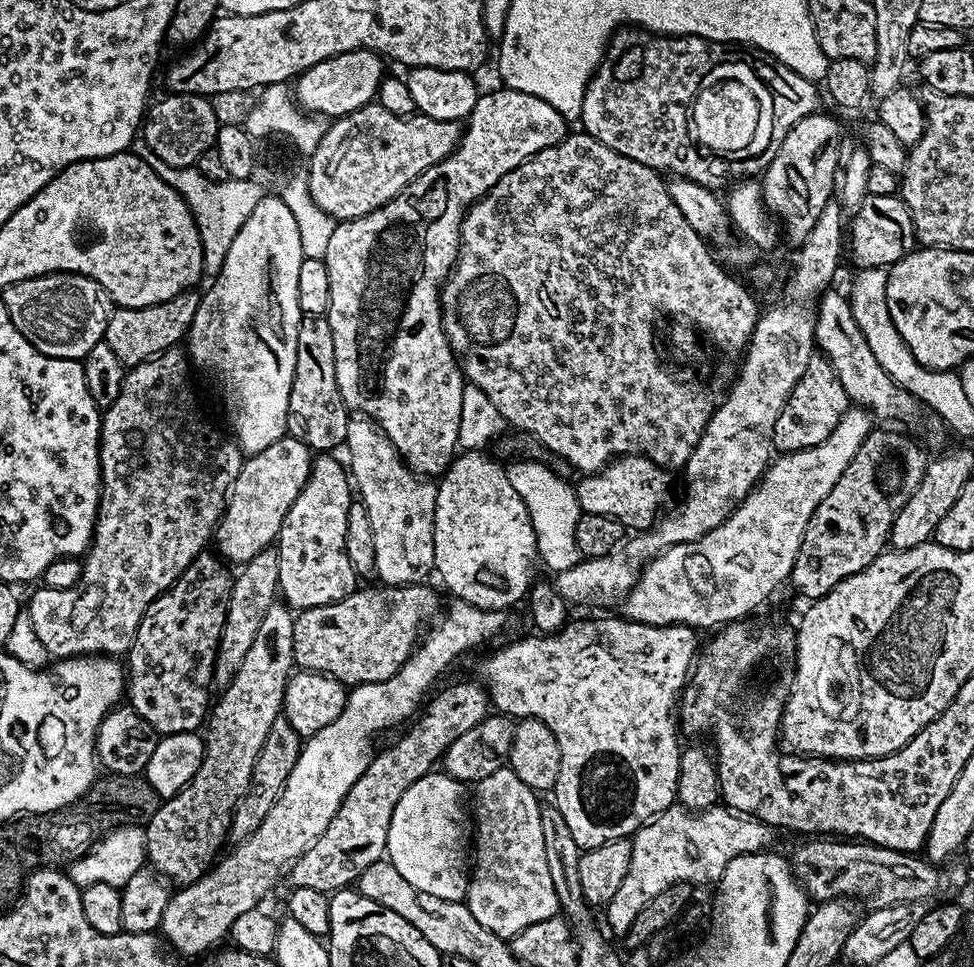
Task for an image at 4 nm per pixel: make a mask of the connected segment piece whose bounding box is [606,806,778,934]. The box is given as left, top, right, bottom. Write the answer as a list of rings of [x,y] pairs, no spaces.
[[[679,806],[667,808],[659,816],[653,816],[631,837],[630,870],[626,870],[622,886],[618,886],[614,898],[606,905],[609,926],[617,934],[626,933],[642,908],[667,887],[677,882],[693,886],[719,882],[734,858],[771,849],[775,836],[778,832],[772,825],[763,824],[753,816],[745,816],[727,806],[707,808],[705,812],[690,812]]]

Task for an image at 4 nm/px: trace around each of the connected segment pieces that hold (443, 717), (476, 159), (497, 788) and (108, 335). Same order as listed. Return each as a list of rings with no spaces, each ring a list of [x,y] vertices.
[[[477,681],[474,682],[458,682],[442,689],[436,696],[434,694],[410,726],[413,727],[373,757],[362,778],[354,782],[340,803],[338,814],[334,814],[327,830],[292,863],[292,888],[310,886],[310,890],[322,890],[329,894],[338,892],[355,885],[366,866],[374,866],[374,862],[385,859],[390,818],[394,818],[398,798],[402,798],[402,794],[406,794],[418,778],[433,771],[450,743],[489,715],[488,695]]]
[[[497,86],[493,92],[477,95],[474,110],[468,116],[466,127],[463,129],[460,142],[456,151],[451,152],[445,160],[430,166],[414,182],[410,182],[388,204],[383,204],[378,210],[370,214],[362,214],[362,218],[353,220],[341,220],[336,225],[334,234],[330,234],[330,246],[326,246],[324,261],[326,262],[326,274],[330,274],[330,306],[326,313],[330,322],[330,330],[334,334],[334,362],[336,363],[336,377],[338,378],[338,390],[344,399],[344,405],[350,410],[358,411],[367,419],[373,420],[386,434],[386,438],[398,450],[404,463],[421,478],[439,478],[448,469],[448,465],[454,459],[459,442],[459,422],[462,417],[462,396],[466,385],[466,377],[462,371],[461,361],[454,353],[454,345],[448,340],[444,332],[444,317],[440,314],[440,289],[444,287],[444,281],[448,279],[449,272],[456,266],[456,255],[460,253],[460,227],[464,221],[464,214],[476,201],[482,199],[496,183],[510,170],[514,170],[523,160],[538,155],[551,144],[562,142],[569,135],[570,124],[564,119],[554,106],[548,102],[542,102],[534,94],[522,94],[522,90]]]
[[[511,766],[494,770],[494,774],[475,781],[476,808],[474,804],[474,863],[470,868],[466,903],[470,914],[496,936],[511,938],[534,922],[546,922],[546,918],[560,912],[558,894],[554,890],[554,878],[550,878],[550,865],[546,862],[546,838],[542,838],[541,801]]]
[[[196,290],[180,292],[173,300],[158,302],[141,308],[117,307],[108,319],[104,331],[103,343],[118,354],[125,366],[141,364],[144,360],[167,352],[169,348],[177,347],[187,337],[190,326],[194,322],[194,314],[198,314],[201,293]]]

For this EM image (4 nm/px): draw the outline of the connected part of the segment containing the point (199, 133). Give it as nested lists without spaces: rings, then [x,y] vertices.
[[[164,94],[164,97],[147,109],[142,121],[142,135],[150,150],[170,166],[191,168],[206,150],[216,143],[220,129],[218,118],[214,118],[211,99],[199,94]]]

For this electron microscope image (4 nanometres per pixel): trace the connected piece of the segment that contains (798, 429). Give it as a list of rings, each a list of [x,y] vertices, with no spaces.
[[[814,354],[810,362],[806,362],[806,370],[802,378],[790,390],[790,398],[786,398],[786,406],[782,406],[782,414],[778,414],[778,422],[774,422],[772,447],[777,453],[797,452],[810,446],[818,446],[818,442],[826,442],[848,412],[850,401],[846,390],[842,390],[842,382],[838,382],[838,374],[834,374],[834,366],[822,354]]]

